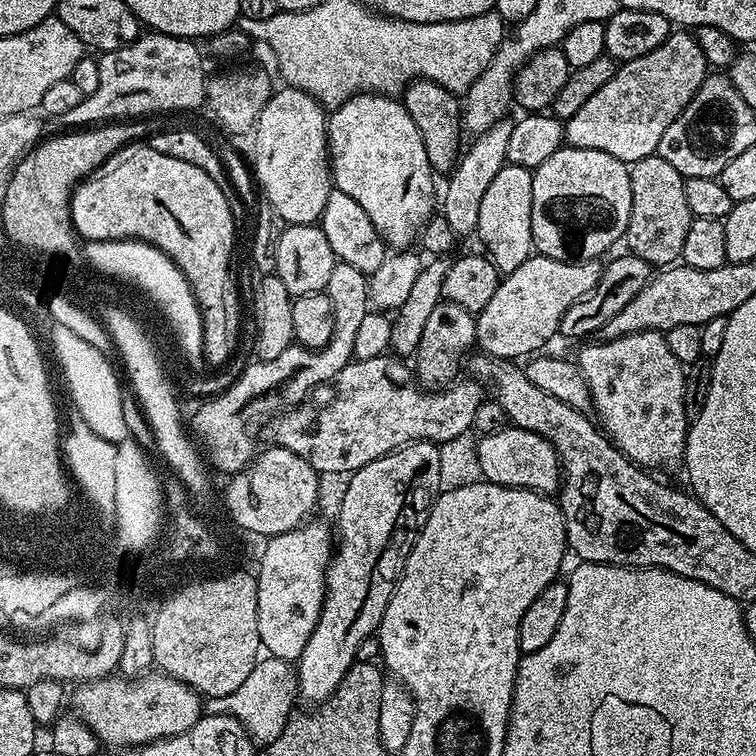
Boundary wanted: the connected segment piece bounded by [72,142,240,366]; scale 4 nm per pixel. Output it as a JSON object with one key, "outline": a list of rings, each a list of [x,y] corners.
{"outline":[[[133,142],[125,148],[120,148],[108,159],[103,166],[96,169],[91,176],[80,181],[72,194],[72,226],[76,229],[77,237],[85,241],[93,240],[141,240],[152,244],[158,250],[164,252],[177,264],[178,270],[185,275],[186,282],[193,290],[193,296],[197,300],[197,306],[201,310],[202,334],[204,335],[204,359],[209,365],[223,366],[228,363],[237,351],[236,339],[240,336],[240,300],[236,297],[236,284],[232,281],[232,272],[228,267],[232,264],[232,243],[236,240],[238,224],[231,217],[230,205],[225,194],[218,188],[218,183],[211,181],[210,176],[198,166],[190,165],[182,159],[172,158],[167,154],[158,154],[152,150],[148,142]]]}

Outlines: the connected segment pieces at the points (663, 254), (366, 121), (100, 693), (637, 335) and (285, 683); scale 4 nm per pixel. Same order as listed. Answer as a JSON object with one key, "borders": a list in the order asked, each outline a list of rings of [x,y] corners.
{"borders":[[[[647,156],[634,162],[630,174],[630,222],[624,232],[627,251],[653,266],[672,266],[680,260],[686,233],[694,219],[690,206],[686,206],[686,177],[674,170],[661,156]]],[[[361,92],[358,96],[351,96],[341,108],[335,109],[327,117],[327,122],[328,154],[334,188],[350,195],[366,210],[374,230],[389,249],[411,249],[417,243],[420,229],[437,211],[438,184],[436,188],[432,181],[434,173],[426,158],[426,146],[422,146],[422,138],[418,135],[418,126],[414,126],[410,114],[406,114],[403,103],[391,96]]],[[[120,674],[105,676],[103,679],[81,683],[76,693],[71,693],[75,715],[100,740],[113,750],[135,748],[155,740],[165,740],[182,734],[194,726],[202,715],[202,697],[181,680],[163,674],[145,674],[135,678],[125,678]]],[[[635,332],[613,340],[600,338],[595,342],[585,343],[584,346],[580,352],[580,360],[578,359],[578,367],[588,387],[591,407],[596,407],[595,419],[604,435],[628,460],[645,470],[679,469],[684,459],[684,443],[690,423],[684,401],[685,365],[680,364],[678,358],[674,358],[670,346],[666,346],[664,333]]],[[[265,655],[257,659],[254,670],[244,679],[238,690],[225,696],[214,696],[207,701],[206,708],[213,716],[233,716],[247,730],[249,737],[257,745],[263,746],[274,742],[282,730],[286,730],[288,721],[294,715],[292,703],[297,703],[296,669],[287,660],[279,660]]]]}

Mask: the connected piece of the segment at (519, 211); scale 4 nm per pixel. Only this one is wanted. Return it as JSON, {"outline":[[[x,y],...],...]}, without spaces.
{"outline":[[[507,163],[490,181],[486,195],[482,198],[475,235],[480,236],[481,242],[484,243],[483,251],[492,265],[502,274],[518,270],[522,262],[526,262],[534,255],[530,226],[530,218],[534,210],[532,173],[533,169]]]}

